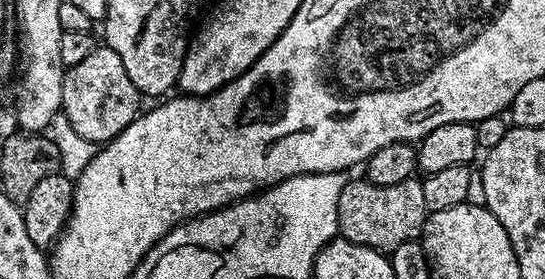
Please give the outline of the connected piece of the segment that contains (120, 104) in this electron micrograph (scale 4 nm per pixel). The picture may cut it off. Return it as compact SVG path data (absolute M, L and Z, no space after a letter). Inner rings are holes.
M99 45L82 63L66 70L63 77L63 101L60 112L71 121L72 129L87 141L104 145L123 133L142 110L143 96L131 85L123 61L115 49Z

